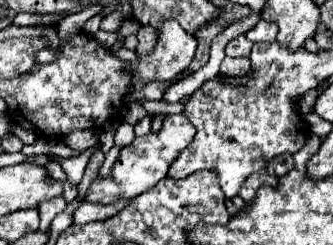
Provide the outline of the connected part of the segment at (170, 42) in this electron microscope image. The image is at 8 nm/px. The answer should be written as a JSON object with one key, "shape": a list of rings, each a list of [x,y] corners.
{"shape":[[[166,20],[166,24],[160,28],[158,34],[158,44],[154,48],[154,52],[148,58],[140,58],[138,66],[132,64],[132,72],[134,76],[138,74],[142,80],[152,82],[152,80],[170,80],[176,74],[180,74],[182,70],[186,70],[194,58],[196,52],[196,38],[190,36],[176,20]]]}

